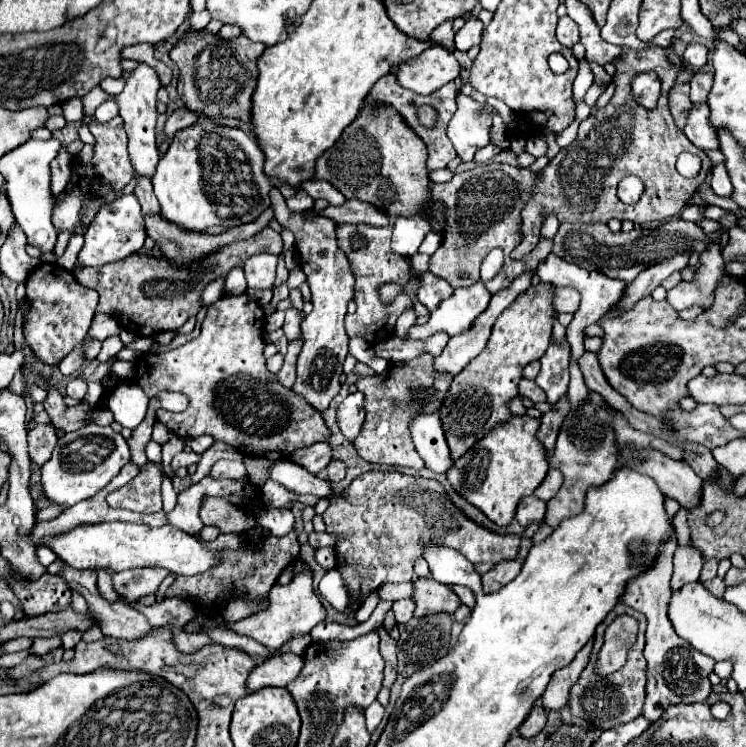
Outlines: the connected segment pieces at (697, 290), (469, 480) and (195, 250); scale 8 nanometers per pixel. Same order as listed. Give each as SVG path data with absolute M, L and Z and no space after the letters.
M711 242L707 250L699 256L699 268L691 282L679 282L675 288L667 290L667 302L679 312L691 306L699 306L703 310L711 308L713 292L717 290L721 278L725 276L725 262L719 254L721 244Z
M513 416L507 426L499 426L499 430L493 430L487 438L475 442L475 446L455 460L451 470L445 474L457 494L479 508L497 526L509 526L519 500L523 496L531 496L547 476L547 452L535 438L537 428L539 420L529 416Z
M269 208L269 210L265 210L255 222L229 228L229 230L225 230L223 234L215 234L215 236L201 234L201 232L197 234L197 232L193 232L193 230L181 230L179 226L171 224L171 222L167 222L167 220L163 220L163 218L145 218L145 226L147 226L147 234L159 244L161 252L165 254L165 258L171 258L173 262L179 262L179 264L189 264L189 262L193 262L195 258L203 258L203 256L211 254L213 250L217 250L217 248L221 248L221 246L225 246L225 244L251 238L255 232L263 230L273 218L275 218L275 212L273 212L273 208Z

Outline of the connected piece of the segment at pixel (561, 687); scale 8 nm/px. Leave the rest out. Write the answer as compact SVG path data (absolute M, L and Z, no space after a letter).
M593 640L583 650L579 650L577 658L573 658L573 662L569 666L565 666L563 670L557 670L551 676L551 682L549 682L547 690L545 690L545 694L541 696L545 708L549 708L549 710L561 710L561 708L567 706L571 686L579 680L579 674L583 672L583 668L589 662L591 646L593 646Z

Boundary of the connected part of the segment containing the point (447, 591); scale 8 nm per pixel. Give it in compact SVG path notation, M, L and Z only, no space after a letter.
M415 578L411 598L415 602L415 616L427 616L435 612L453 614L461 604L449 586L431 578Z

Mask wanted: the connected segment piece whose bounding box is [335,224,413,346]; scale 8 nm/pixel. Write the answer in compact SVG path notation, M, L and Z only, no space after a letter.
M337 224L337 242L339 248L349 258L351 270L355 277L354 297L357 304L355 314L345 316L345 328L349 336L363 336L371 346L385 340L387 336L395 334L395 320L401 316L401 312L411 304L407 294L397 294L397 298L391 304L383 304L377 290L381 284L395 282L395 284L407 284L409 280L409 260L395 254L391 250L391 226L367 226L367 224Z

